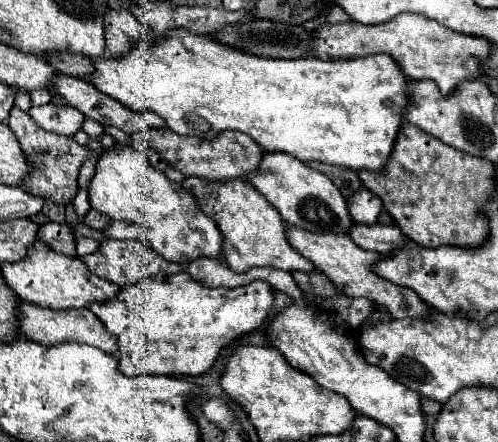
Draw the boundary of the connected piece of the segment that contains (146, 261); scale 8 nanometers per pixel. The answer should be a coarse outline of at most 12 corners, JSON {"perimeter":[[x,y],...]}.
{"perimeter":[[104,239],[80,259],[120,287],[148,275],[176,275],[166,261],[138,239]]}

